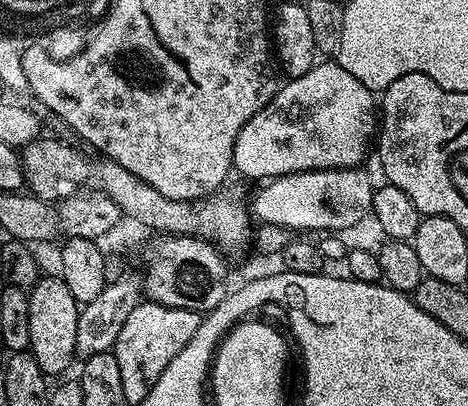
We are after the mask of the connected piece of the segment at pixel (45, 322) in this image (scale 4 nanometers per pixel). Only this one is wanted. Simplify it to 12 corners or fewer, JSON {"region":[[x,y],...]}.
{"region":[[60,275],[28,291],[29,349],[44,376],[77,360],[80,304]]}

